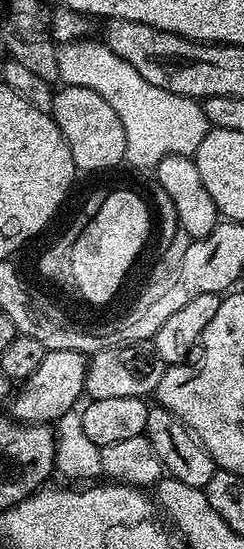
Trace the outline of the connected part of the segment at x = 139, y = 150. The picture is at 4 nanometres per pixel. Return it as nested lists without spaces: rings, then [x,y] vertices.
[[[79,39],[57,46],[60,83],[70,87],[94,89],[118,113],[118,121],[126,129],[126,159],[136,167],[154,169],[162,157],[171,155],[195,156],[202,137],[210,130],[203,106],[197,100],[158,89],[150,85],[134,65],[122,61],[103,41]]]

